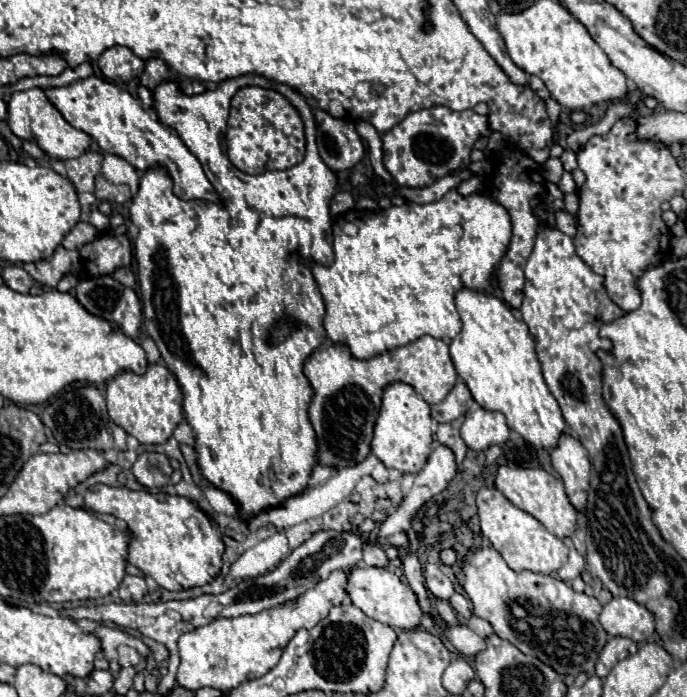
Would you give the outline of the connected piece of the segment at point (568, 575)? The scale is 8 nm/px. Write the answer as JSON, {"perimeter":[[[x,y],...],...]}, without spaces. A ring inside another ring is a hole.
{"perimeter":[[[574,550],[574,552],[570,554],[568,562],[558,570],[558,576],[560,576],[562,580],[574,580],[576,576],[580,576],[580,574],[582,574],[584,566],[586,566],[584,556],[580,556],[580,554]]]}

